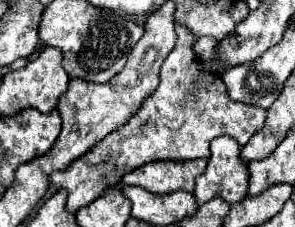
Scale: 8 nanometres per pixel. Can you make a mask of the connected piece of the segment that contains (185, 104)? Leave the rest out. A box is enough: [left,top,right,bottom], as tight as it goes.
[50,25,266,211]

